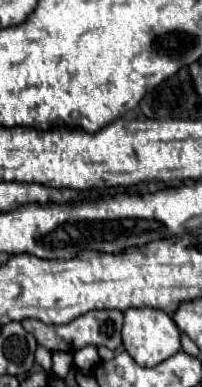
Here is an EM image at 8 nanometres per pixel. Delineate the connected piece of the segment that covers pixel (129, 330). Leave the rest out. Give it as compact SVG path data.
M152 307L126 309L122 327L122 345L138 365L156 367L158 363L180 351L180 331L172 321L172 317L162 309L152 309Z

